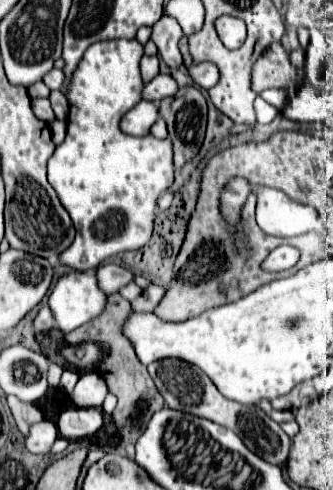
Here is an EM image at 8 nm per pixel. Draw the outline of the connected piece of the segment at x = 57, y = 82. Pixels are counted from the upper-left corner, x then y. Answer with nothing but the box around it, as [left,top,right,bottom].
[43,70,65,90]

